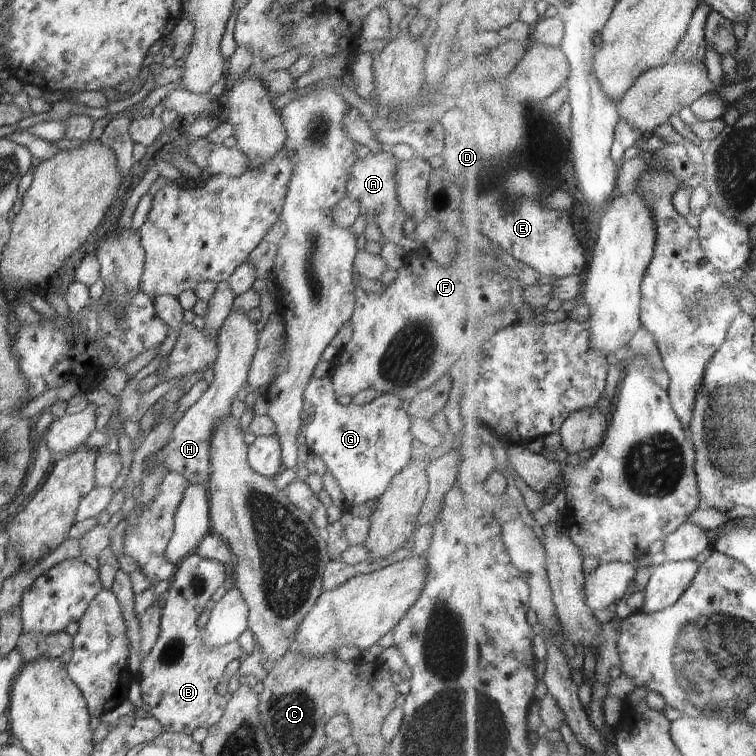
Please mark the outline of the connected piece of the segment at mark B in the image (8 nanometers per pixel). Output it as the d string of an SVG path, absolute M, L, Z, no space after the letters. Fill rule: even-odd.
M190 552L177 564L176 574L163 596L158 640L156 640L154 648L148 652L148 656L141 661L137 677L142 702L145 704L145 708L140 709L140 712L145 716L153 716L166 732L191 736L198 728L214 726L224 714L228 697L217 694L216 686L223 681L227 667L239 659L243 652L238 641L218 646L218 648L204 646L204 629L198 629L196 621L205 610L206 604L212 598L215 590L224 584L225 578L225 567L220 562L201 557L196 552Z

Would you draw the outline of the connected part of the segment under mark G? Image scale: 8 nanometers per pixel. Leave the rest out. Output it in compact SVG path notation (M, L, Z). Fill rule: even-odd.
M314 376L304 390L304 399L315 408L313 416L303 425L305 443L332 472L344 493L345 509L379 499L392 478L411 460L413 436L405 402L394 394L382 393L365 405L341 405L335 401L331 377Z

